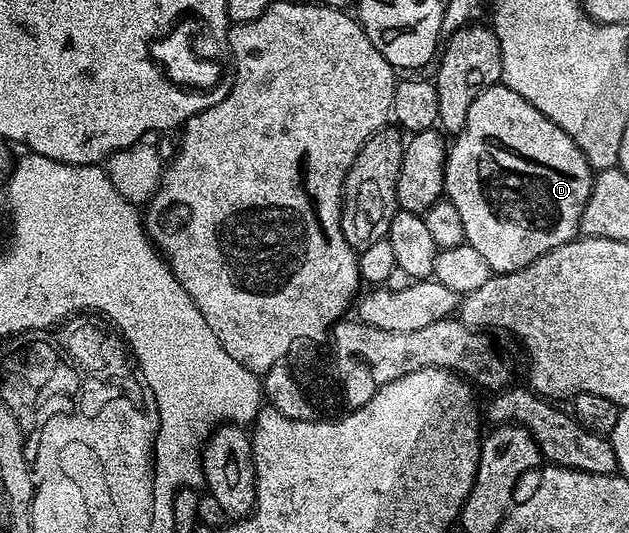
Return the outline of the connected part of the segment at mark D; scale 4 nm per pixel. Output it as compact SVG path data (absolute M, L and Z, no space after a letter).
M495 85L484 89L484 93L480 93L480 97L476 97L476 101L472 101L472 105L468 109L468 121L464 121L464 129L456 132L453 139L446 153L444 195L452 205L456 205L456 213L460 213L460 221L464 221L466 242L472 249L476 249L476 253L480 253L480 257L484 257L484 261L488 261L491 272L522 271L532 260L538 259L544 253L548 253L560 245L569 243L579 234L584 205L590 196L595 172L592 170L590 162L584 157L582 150L576 145L576 141L572 141L572 137L568 137L568 133L564 133L564 129L557 127L548 116L540 113L540 109L536 109L531 103L524 101L524 97L520 97L520 93L508 89L505 85Z

